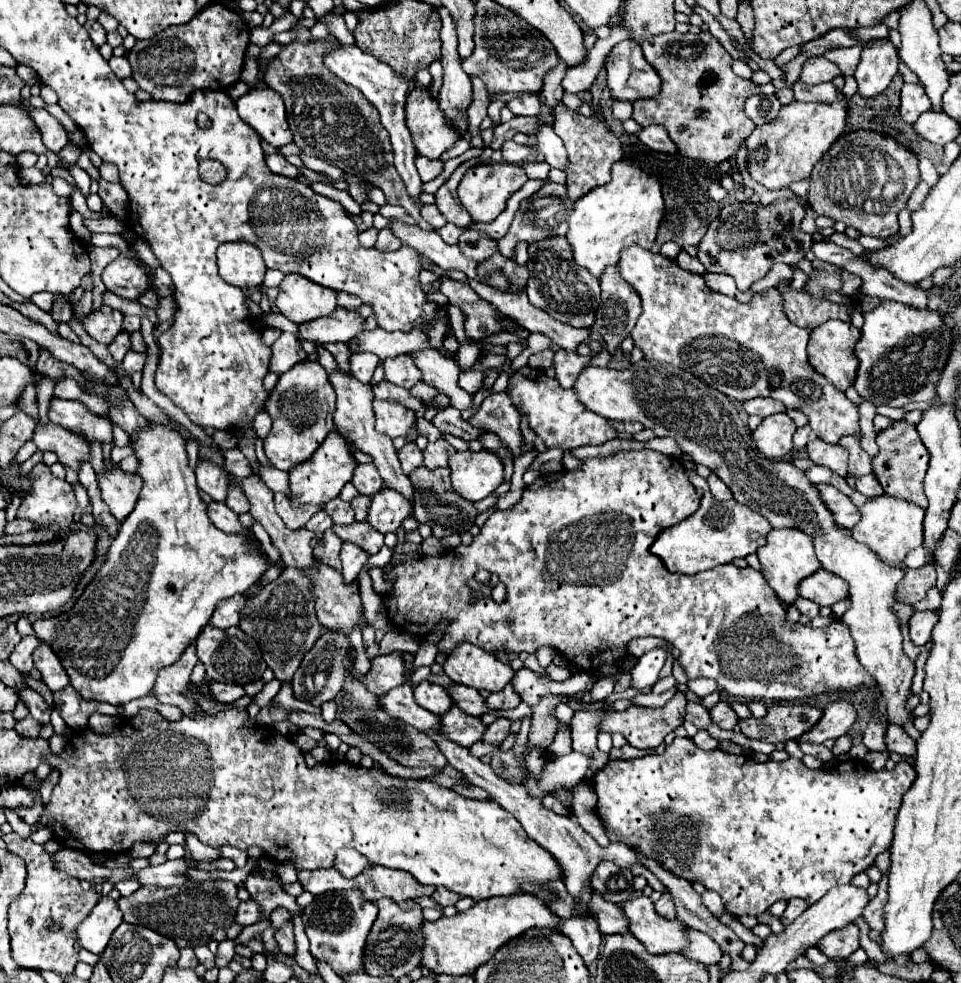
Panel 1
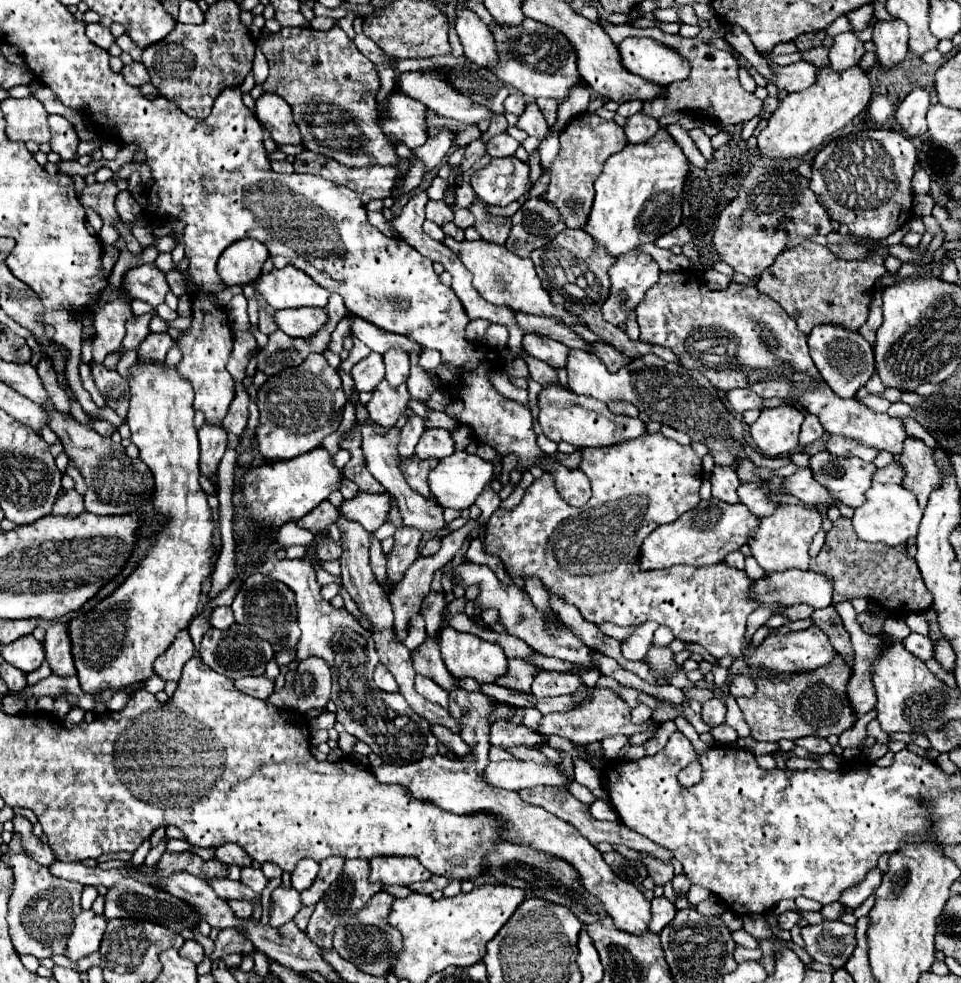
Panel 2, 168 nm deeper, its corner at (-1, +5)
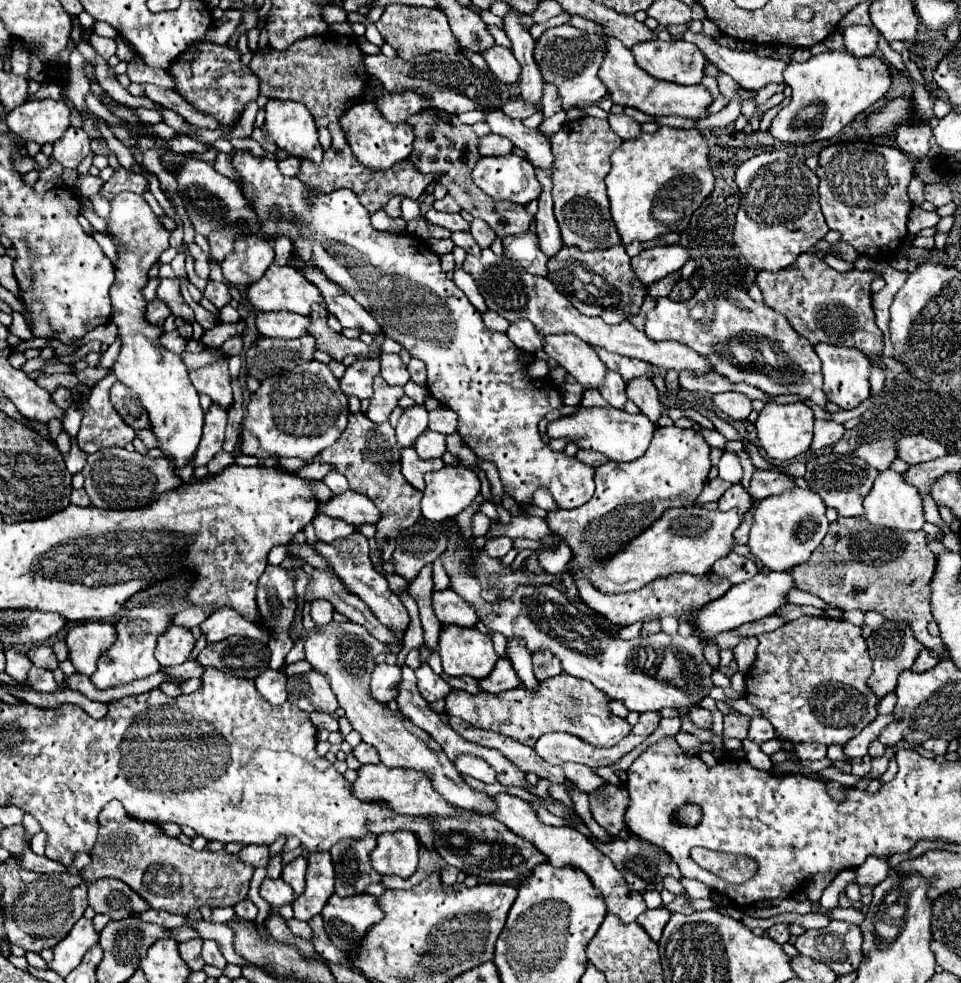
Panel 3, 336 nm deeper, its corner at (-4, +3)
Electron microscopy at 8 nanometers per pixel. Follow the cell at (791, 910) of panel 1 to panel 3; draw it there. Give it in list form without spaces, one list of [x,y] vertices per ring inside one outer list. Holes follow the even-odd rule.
[[[785,923],[773,925],[767,933],[769,933],[769,937],[771,937],[773,941],[777,941],[777,943],[787,943],[789,937],[791,937],[791,933],[789,933],[789,925],[785,925]]]

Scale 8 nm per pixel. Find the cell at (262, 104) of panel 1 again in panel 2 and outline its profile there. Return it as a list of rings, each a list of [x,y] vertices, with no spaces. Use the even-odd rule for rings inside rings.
[[[264,93],[256,101],[256,113],[258,121],[266,127],[278,145],[302,145],[302,135],[298,133],[298,125],[294,125],[290,105],[282,101],[282,97]]]

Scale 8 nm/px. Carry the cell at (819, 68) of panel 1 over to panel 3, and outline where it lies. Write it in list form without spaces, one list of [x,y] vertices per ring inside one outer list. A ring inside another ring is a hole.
[[[853,25],[843,31],[845,49],[855,57],[873,55],[877,51],[877,39],[879,39],[879,31],[875,27]]]

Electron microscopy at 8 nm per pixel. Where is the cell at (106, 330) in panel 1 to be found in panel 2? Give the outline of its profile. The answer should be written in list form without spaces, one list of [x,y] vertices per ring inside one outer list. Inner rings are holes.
[[[122,297],[106,303],[94,315],[94,327],[98,331],[98,337],[92,343],[92,363],[102,363],[110,351],[116,351],[122,345],[124,323],[130,315],[130,303],[126,303]]]

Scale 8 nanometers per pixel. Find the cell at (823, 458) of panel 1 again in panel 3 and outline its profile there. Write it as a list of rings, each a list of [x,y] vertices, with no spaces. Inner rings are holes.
[[[879,439],[873,443],[863,443],[853,451],[853,455],[861,457],[863,461],[867,461],[871,467],[875,467],[879,471],[885,471],[889,467],[889,463],[897,457],[893,439]]]

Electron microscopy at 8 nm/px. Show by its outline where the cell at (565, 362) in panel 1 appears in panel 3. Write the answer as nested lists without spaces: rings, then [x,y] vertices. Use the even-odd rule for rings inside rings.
[[[521,321],[521,323],[511,323],[511,327],[507,329],[507,337],[523,351],[527,353],[537,353],[543,349],[543,341],[545,335],[541,335],[533,323],[529,321]]]

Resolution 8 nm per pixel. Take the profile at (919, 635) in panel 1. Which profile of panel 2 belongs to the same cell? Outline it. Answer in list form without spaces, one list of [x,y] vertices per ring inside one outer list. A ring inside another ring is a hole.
[[[910,633],[906,639],[902,639],[902,643],[920,661],[928,661],[928,659],[934,657],[934,645],[932,645],[930,637],[924,637],[924,635],[918,635],[918,633]]]

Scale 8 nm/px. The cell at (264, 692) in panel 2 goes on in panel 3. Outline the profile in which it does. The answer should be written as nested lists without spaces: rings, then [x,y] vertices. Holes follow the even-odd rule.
[[[267,669],[255,679],[257,691],[271,705],[281,705],[281,703],[287,701],[285,683],[287,683],[285,673],[283,671],[275,671],[275,669]]]

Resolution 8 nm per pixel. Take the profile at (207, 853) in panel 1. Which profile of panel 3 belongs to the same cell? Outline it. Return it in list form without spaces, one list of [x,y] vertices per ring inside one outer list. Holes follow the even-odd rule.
[[[249,845],[249,847],[243,847],[239,851],[239,859],[247,865],[253,865],[255,869],[257,867],[267,867],[267,861],[269,861],[269,847],[257,847],[257,845]]]

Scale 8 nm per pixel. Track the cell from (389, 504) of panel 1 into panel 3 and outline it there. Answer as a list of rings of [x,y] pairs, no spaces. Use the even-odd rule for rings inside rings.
[[[345,491],[341,495],[335,495],[327,505],[319,505],[317,511],[343,519],[351,525],[365,525],[365,523],[375,525],[381,519],[381,513],[371,503],[371,499],[355,491]]]

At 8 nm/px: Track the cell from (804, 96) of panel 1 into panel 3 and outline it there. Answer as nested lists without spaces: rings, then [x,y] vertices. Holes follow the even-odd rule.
[[[691,31],[683,33],[683,39],[695,43],[707,59],[713,59],[713,63],[717,63],[717,67],[733,77],[743,89],[759,91],[769,83],[783,83],[783,71],[787,69],[787,63],[781,59],[759,57],[747,51],[731,51],[717,45],[715,39]]]

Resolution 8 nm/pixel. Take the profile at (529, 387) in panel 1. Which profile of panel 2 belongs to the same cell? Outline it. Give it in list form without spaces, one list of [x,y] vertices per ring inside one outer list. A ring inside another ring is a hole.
[[[560,385],[546,387],[538,397],[538,405],[540,405],[540,425],[544,435],[556,443],[560,441],[572,443],[576,449],[610,447],[622,441],[638,439],[646,431],[646,425],[642,419],[614,415],[606,405],[602,405],[602,401],[576,395]]]

